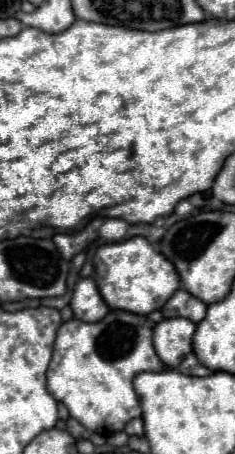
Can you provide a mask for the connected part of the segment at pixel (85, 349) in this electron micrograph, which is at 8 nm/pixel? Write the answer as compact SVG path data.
M110 311L102 321L64 321L56 333L54 353L46 371L50 395L64 403L70 417L88 431L110 435L122 431L130 419L140 417L142 407L132 387L134 375L142 371L168 369L154 351L152 325L148 317L126 311Z

